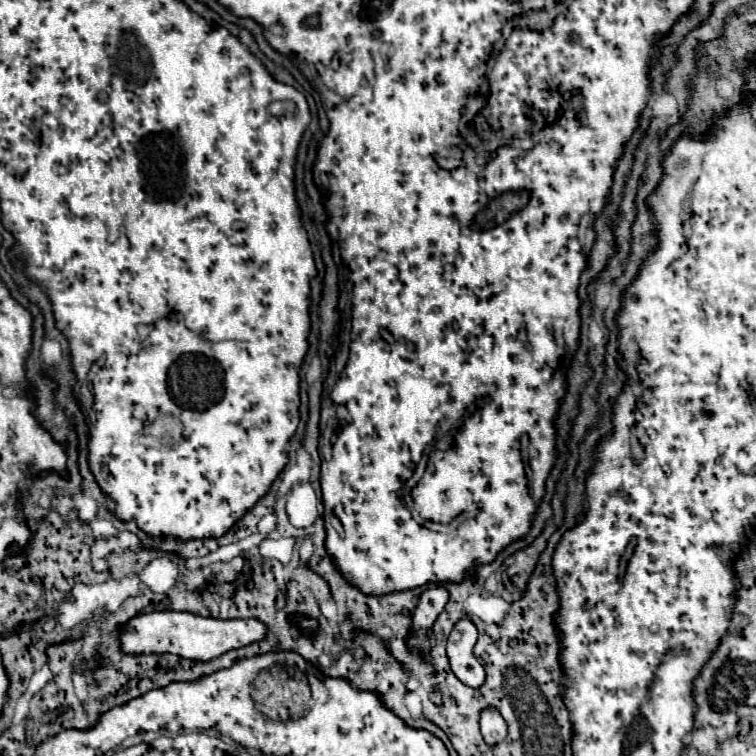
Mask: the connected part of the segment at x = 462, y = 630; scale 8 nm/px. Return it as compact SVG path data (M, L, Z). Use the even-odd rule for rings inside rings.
M461 619L452 629L446 652L453 673L469 687L481 687L485 683L485 669L473 654L478 631L469 619Z

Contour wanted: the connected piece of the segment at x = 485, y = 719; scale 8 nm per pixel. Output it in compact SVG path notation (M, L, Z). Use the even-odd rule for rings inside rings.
M485 709L485 713L481 713L481 735L485 739L485 743L491 739L491 737L497 737L497 741L493 745L497 745L499 741L505 739L507 735L507 725L503 721L503 717L495 711L495 709Z

